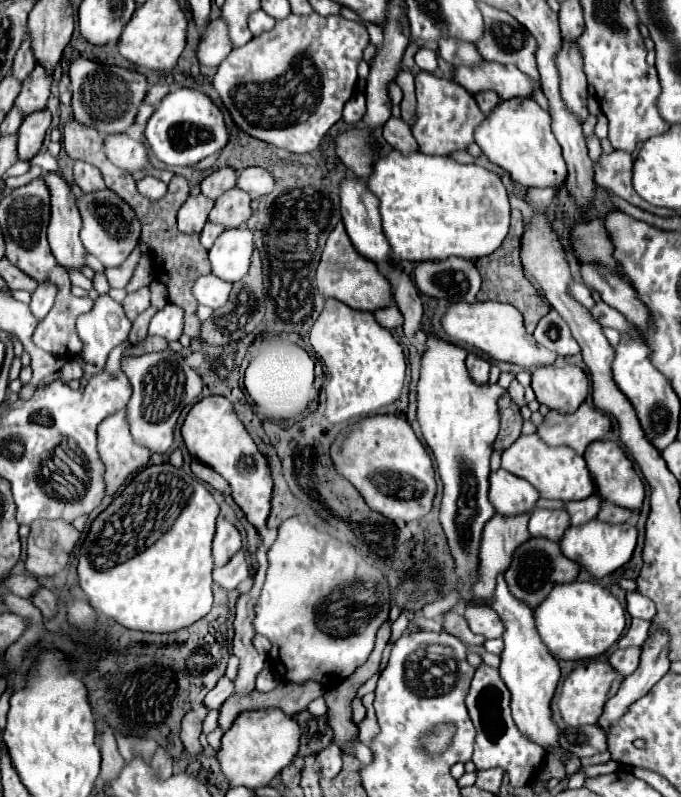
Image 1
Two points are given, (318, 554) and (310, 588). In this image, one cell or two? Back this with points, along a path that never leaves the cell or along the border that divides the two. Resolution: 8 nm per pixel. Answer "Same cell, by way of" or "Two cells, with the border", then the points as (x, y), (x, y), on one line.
Same cell, by way of (316, 571)

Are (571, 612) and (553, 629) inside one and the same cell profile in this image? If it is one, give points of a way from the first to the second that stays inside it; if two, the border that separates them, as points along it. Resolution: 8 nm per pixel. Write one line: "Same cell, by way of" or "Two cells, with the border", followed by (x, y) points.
Same cell, by way of (565, 621)

